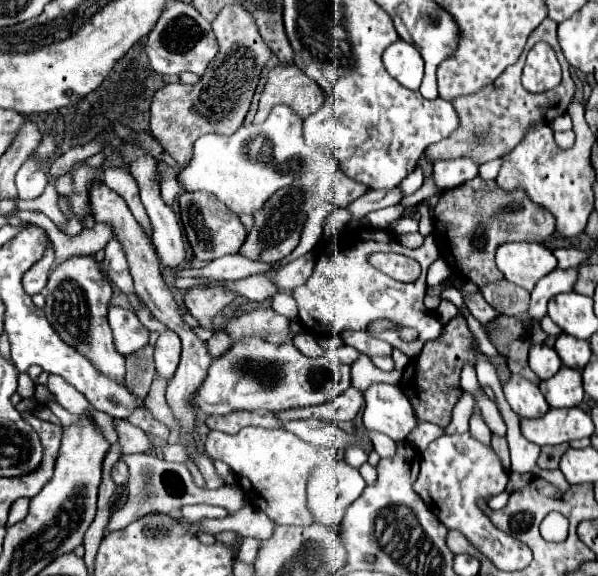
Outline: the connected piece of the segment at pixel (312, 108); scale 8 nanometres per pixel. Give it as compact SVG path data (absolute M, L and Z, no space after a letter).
M277 64L269 70L265 88L259 98L259 110L255 122L261 124L275 104L291 104L297 112L307 118L317 112L325 102L325 94L317 82L313 82L305 72L295 64Z

